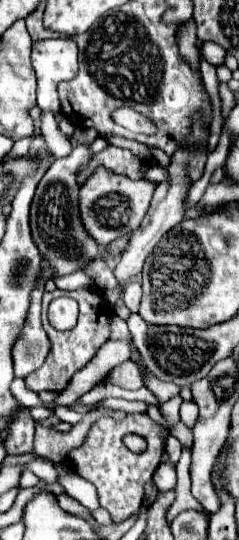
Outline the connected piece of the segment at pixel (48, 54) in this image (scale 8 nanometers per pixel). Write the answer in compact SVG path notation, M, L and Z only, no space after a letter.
M72 38L42 40L32 46L32 64L38 76L38 106L60 112L58 82L72 80L78 72L78 46Z

